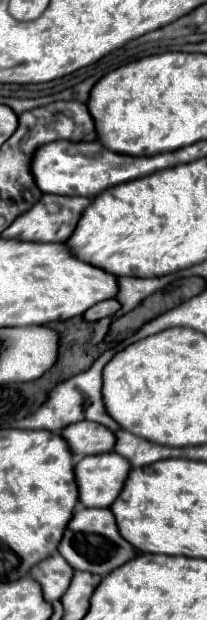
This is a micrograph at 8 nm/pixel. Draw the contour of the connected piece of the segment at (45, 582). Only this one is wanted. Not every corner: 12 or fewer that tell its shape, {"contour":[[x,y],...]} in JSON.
{"contour":[[59,553],[35,565],[43,597],[63,597],[73,567]]}

